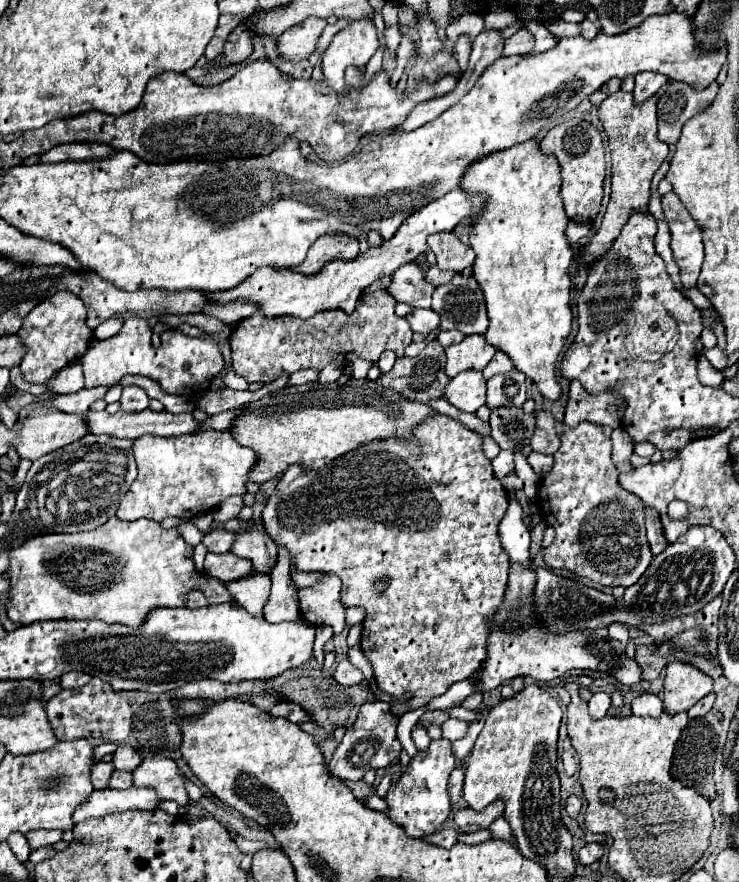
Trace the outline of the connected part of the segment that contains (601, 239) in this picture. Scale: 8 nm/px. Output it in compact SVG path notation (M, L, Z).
M614 92L612 96L606 96L606 100L598 106L598 118L604 126L604 132L608 134L608 144L612 152L612 194L598 232L590 236L590 240L586 242L580 262L586 266L598 262L612 248L612 242L616 240L616 236L620 234L634 210L648 214L652 176L670 154L670 146L658 140L656 98L646 100L644 106L636 106L630 92Z

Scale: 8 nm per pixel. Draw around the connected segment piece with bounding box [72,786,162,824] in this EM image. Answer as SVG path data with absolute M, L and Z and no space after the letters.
M132 786L126 790L112 790L112 788L94 790L92 796L76 808L72 820L74 820L74 824L78 824L86 818L92 818L92 816L100 818L100 816L114 814L114 812L156 810L160 802L162 800L158 798L156 790L150 790L150 788Z

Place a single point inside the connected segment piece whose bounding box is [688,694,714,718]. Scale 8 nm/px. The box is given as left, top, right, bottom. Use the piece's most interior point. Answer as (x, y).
(703, 707)

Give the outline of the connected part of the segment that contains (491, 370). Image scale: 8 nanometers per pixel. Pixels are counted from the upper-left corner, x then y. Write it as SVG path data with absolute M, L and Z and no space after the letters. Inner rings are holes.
M498 350L482 374L484 374L486 378L490 378L490 376L494 376L494 374L502 374L502 372L508 372L508 370L512 370L512 368L514 368L512 360L510 360L502 350Z

